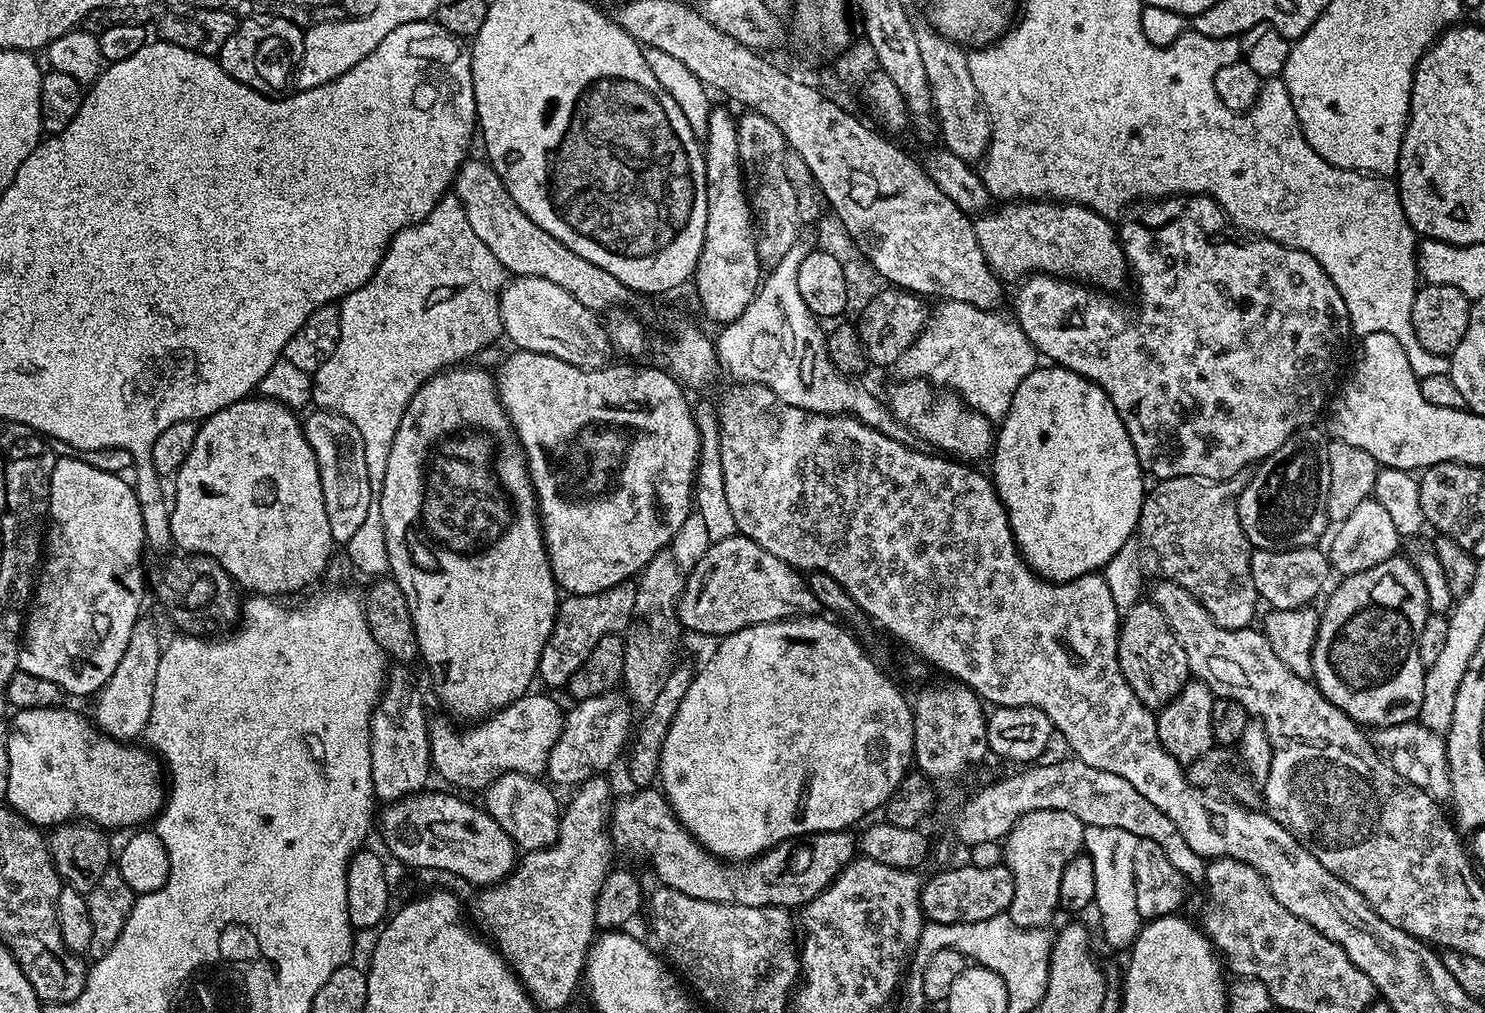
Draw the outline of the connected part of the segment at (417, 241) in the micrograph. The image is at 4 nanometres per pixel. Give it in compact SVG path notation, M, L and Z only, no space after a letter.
M449 194L433 204L425 220L401 228L388 243L375 276L339 301L338 346L312 376L312 404L354 422L368 451L368 472L372 477L383 477L402 414L420 387L436 373L471 361L468 359L475 352L501 339L504 323L500 320L500 293L505 283L506 273L498 258L474 234L460 201Z

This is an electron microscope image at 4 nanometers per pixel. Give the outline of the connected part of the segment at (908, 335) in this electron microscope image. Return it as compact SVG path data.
M884 286L881 292L876 292L864 304L864 309L860 312L860 324L858 323L858 331L860 341L868 355L869 365L876 366L881 364L882 367L891 369L898 362L898 358L902 358L902 354L906 354L906 350L920 336L920 331L930 319L930 308L927 308L925 301L917 296L914 292L907 292L905 288L895 286Z

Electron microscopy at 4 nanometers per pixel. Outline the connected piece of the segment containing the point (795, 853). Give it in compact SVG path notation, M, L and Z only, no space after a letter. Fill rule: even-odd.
M659 787L641 788L633 791L633 796L624 796L615 801L610 813L610 835L617 849L629 852L632 856L645 856L656 867L659 883L666 888L678 890L678 894L690 894L690 898L702 898L706 902L719 904L741 904L755 908L799 909L813 900L840 871L852 863L858 852L858 844L851 831L817 832L799 838L778 842L755 860L744 862L725 862L713 852L707 852L688 831L686 826L672 813L668 799Z

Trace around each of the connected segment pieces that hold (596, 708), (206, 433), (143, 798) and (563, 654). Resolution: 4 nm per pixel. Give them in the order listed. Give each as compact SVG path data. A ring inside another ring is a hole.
M619 691L603 692L594 698L577 700L571 706L572 709L567 709L558 742L554 742L548 755L546 776L553 785L579 786L591 776L607 773L607 768L619 756L621 759L625 755L626 745L634 731L633 705L627 695Z
M241 398L233 404L226 404L222 410L211 413L208 419L200 424L198 438L194 438L194 447L190 454L186 454L186 462L182 462L180 469L176 471L174 483L176 483L176 501L171 501L170 530L172 531L172 542L177 549L188 554L199 554L209 556L218 561L229 576L236 581L241 589L252 594L270 596L273 598L283 597L283 592L300 592L308 588L321 575L328 571L328 561L334 555L334 541L330 522L326 518L326 502L322 494L322 482L318 462L314 458L314 450L304 437L304 429L297 413L286 404L279 404L276 400L267 398Z
M68 706L59 708L43 708L42 710L19 710L15 713L16 717L12 720L12 725L8 728L8 777L6 778L6 794L3 799L7 807L27 820L29 824L41 829L51 830L61 824L69 822L91 822L101 829L108 828L128 828L135 829L137 826L144 826L147 822L155 821L160 815L166 799L166 772L162 767L161 761L147 747L139 748L136 742L125 742L112 739L112 737L102 734L100 728L91 719L79 716L76 712L71 712Z
M628 582L598 594L565 595L559 601L552 633L540 655L539 683L544 683L548 688L567 689L568 679L584 665L586 658L590 658L594 646L598 646L604 636L615 636L627 628L635 597L635 587Z

